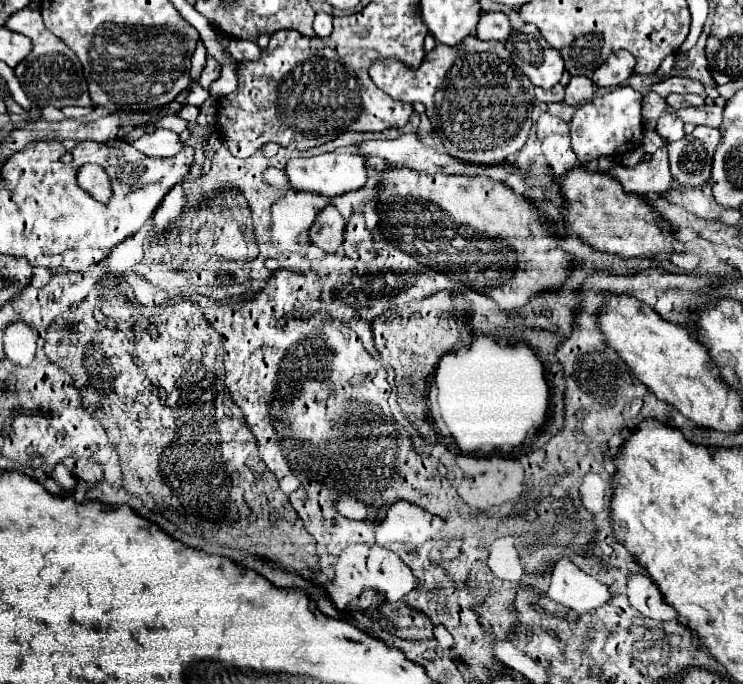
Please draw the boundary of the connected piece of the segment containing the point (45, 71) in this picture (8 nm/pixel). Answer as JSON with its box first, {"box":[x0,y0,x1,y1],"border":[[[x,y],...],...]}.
{"box":[4,7,90,109],"border":[[[24,7],[16,13],[12,13],[4,25],[10,31],[22,33],[32,41],[32,51],[30,55],[26,55],[26,59],[22,59],[22,63],[18,63],[14,67],[14,73],[24,89],[24,93],[28,95],[30,101],[38,103],[40,107],[56,107],[56,109],[64,109],[64,107],[88,107],[90,105],[90,97],[88,97],[88,85],[86,79],[82,75],[82,65],[78,61],[78,57],[74,55],[74,51],[70,51],[56,35],[52,35],[40,17],[40,11]]]}

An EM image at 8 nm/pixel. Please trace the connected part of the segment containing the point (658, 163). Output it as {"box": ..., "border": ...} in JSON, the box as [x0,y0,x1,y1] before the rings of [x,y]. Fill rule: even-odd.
{"box":[610,147,674,197],"border":[[[666,147],[658,149],[650,161],[642,161],[634,167],[614,167],[610,169],[610,175],[614,175],[624,191],[634,193],[638,197],[652,197],[652,195],[662,195],[670,189],[674,189],[674,179],[670,175],[668,167],[668,153]]]}

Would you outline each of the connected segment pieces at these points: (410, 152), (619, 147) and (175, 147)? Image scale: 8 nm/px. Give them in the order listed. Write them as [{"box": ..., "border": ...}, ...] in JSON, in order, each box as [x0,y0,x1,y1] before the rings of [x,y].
[{"box":[356,133,480,175],"border":[[[404,133],[404,135],[398,135],[396,139],[392,141],[360,141],[356,143],[356,149],[360,155],[364,157],[382,157],[390,167],[394,169],[402,169],[402,167],[408,167],[410,171],[416,171],[416,173],[464,173],[464,175],[478,175],[480,169],[476,165],[470,165],[470,163],[464,163],[460,159],[454,159],[450,155],[446,155],[442,149],[432,149],[432,147],[424,147],[416,133]]]},{"box":[570,87,642,165],"border":[[[620,87],[616,91],[610,91],[602,97],[596,97],[594,101],[582,105],[570,121],[572,151],[578,155],[578,161],[582,165],[588,165],[594,159],[598,159],[600,155],[610,157],[616,153],[624,153],[628,147],[630,149],[638,147],[642,141],[640,103],[642,103],[642,93],[638,93],[630,87]]]},{"box":[132,129,182,157],"border":[[[160,129],[154,135],[142,135],[140,139],[132,141],[132,147],[148,157],[172,157],[182,149],[182,143],[178,141],[176,133]]]}]

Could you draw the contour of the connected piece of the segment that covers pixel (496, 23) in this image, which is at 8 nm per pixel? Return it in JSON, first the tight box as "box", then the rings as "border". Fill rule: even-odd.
{"box":[476,13,510,41],"border":[[[482,13],[478,27],[476,27],[476,37],[478,39],[496,39],[504,41],[510,33],[510,21],[504,13]]]}

